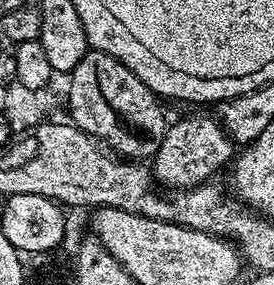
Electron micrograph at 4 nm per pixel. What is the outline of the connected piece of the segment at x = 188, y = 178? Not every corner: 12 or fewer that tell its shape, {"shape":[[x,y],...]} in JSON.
{"shape":[[217,116],[169,126],[152,158],[167,190],[205,185],[236,146]]}

